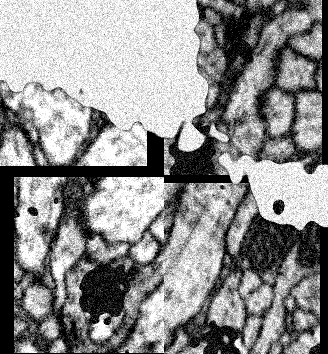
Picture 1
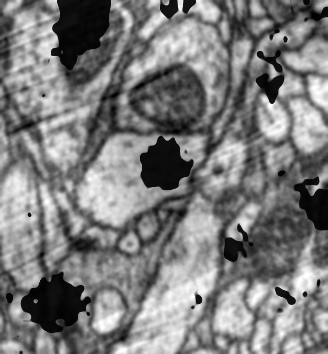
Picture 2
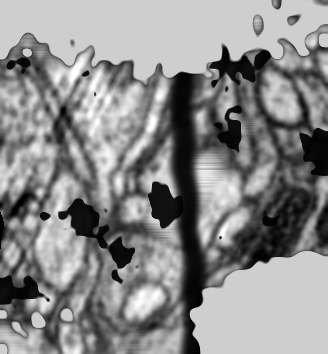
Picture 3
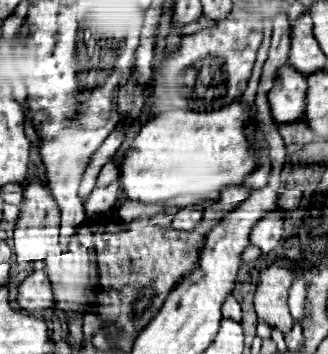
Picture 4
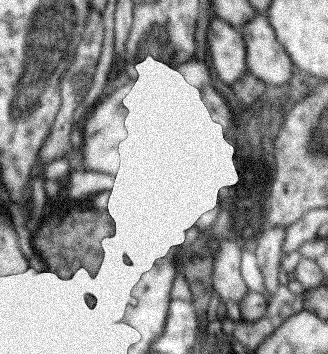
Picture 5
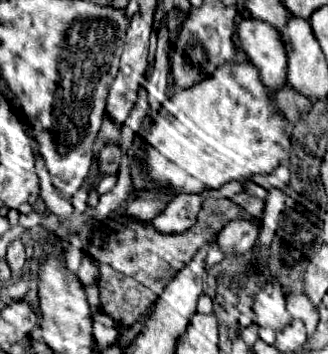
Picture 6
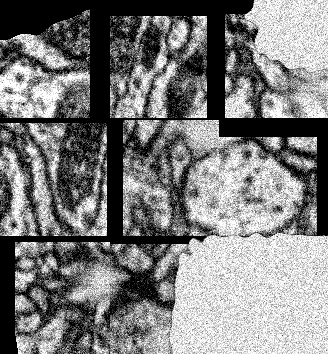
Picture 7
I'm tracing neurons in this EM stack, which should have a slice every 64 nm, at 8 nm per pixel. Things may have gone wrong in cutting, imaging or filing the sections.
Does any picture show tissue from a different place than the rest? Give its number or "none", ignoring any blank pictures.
none

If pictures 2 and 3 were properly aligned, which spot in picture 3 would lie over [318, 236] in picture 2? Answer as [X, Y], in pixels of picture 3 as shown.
[322, 216]

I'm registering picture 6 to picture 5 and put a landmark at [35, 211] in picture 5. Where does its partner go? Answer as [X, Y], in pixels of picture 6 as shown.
[85, 220]

